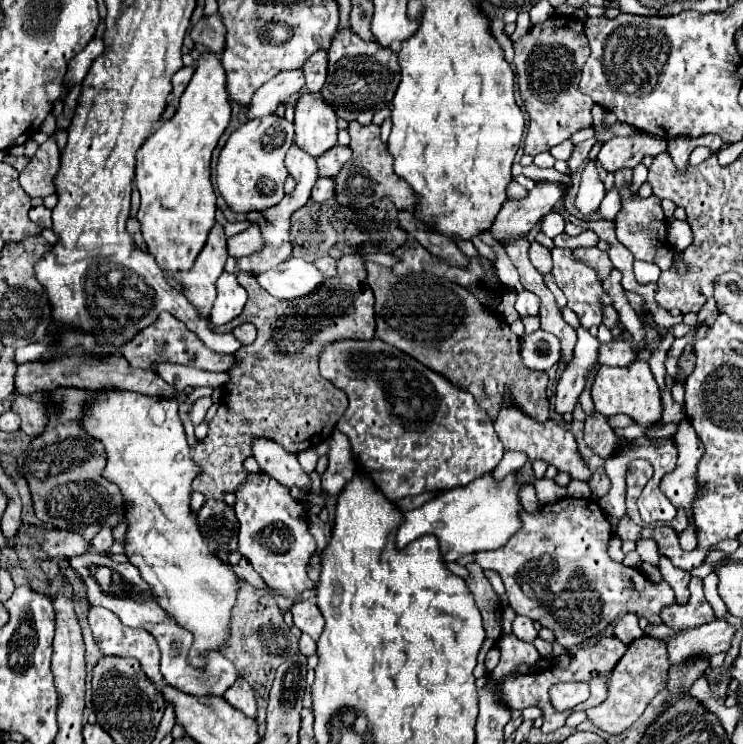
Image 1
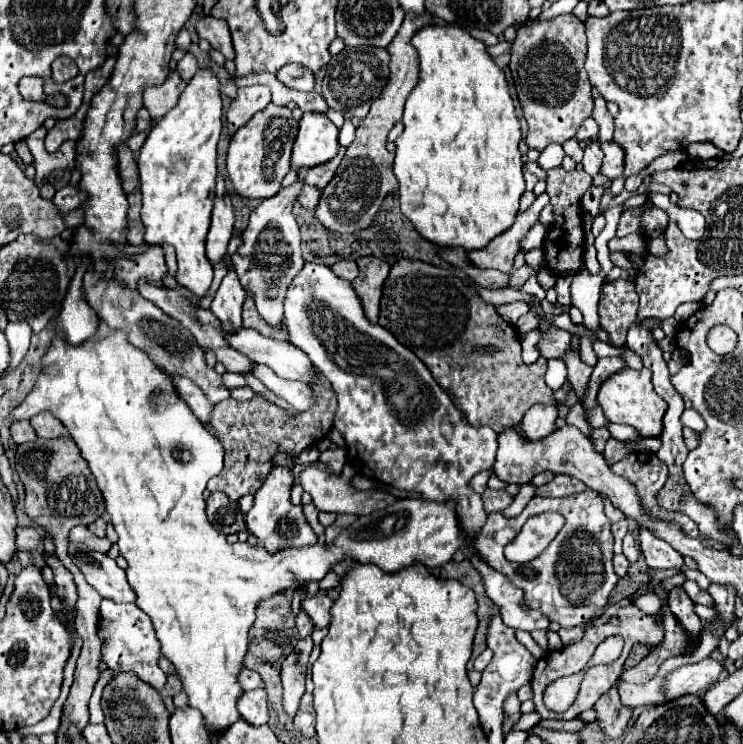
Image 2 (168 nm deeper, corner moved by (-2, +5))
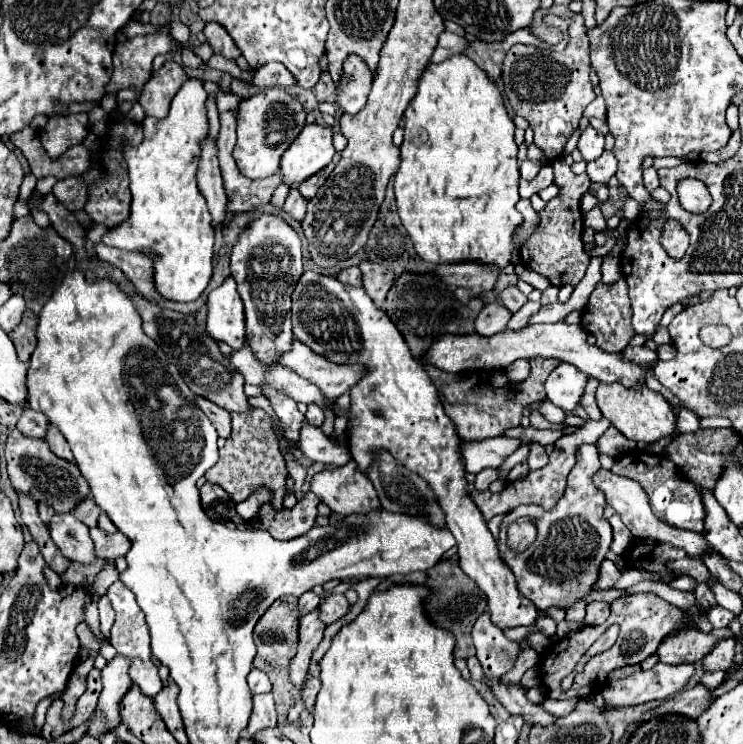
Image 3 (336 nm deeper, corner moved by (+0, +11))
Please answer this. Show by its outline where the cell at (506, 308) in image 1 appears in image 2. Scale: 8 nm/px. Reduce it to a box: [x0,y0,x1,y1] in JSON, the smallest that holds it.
[510,264,536,290]

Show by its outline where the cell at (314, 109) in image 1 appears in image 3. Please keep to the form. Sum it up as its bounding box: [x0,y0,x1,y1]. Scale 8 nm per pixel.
[282,124,334,186]

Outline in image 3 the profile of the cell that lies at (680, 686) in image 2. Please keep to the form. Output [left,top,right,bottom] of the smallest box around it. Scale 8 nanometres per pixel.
[602,662,696,706]

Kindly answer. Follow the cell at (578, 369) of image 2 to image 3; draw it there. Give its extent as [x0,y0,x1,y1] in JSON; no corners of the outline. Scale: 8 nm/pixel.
[580,378,602,420]

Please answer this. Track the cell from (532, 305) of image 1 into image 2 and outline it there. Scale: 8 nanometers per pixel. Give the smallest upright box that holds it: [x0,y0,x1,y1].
[496,302,530,326]

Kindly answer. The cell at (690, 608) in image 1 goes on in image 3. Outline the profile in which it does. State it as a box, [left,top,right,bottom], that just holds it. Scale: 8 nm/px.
[692,582,716,610]

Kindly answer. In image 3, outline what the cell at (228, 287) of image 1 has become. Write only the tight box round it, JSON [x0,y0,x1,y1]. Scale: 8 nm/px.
[208,276,246,350]

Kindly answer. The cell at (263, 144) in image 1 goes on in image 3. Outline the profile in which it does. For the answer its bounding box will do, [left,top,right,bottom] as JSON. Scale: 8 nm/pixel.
[234,90,306,180]

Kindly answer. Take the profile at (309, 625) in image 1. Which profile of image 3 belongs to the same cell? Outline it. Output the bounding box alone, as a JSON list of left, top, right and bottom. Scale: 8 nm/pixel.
[318,594,348,624]

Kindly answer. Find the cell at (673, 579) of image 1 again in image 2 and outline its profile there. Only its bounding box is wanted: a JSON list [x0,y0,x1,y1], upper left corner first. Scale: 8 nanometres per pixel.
[668,588,702,638]

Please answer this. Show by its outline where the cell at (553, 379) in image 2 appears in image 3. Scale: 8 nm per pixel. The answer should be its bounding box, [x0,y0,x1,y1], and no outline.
[546,364,588,412]

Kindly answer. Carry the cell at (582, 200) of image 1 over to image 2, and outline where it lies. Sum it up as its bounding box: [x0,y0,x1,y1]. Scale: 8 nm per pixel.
[582,142,604,174]

